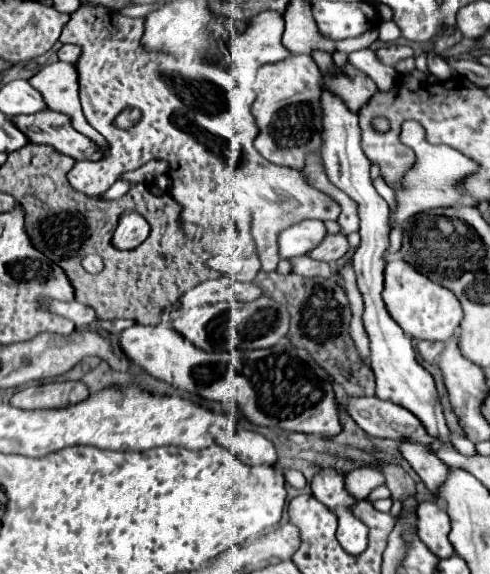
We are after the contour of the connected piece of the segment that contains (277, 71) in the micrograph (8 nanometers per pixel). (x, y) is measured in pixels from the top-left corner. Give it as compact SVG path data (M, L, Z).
M291 55L279 63L263 65L257 71L253 89L257 99L251 111L259 127L255 149L271 163L301 169L307 161L307 155L319 153L323 145L323 107L319 107L319 97L323 95L321 69L311 55Z

